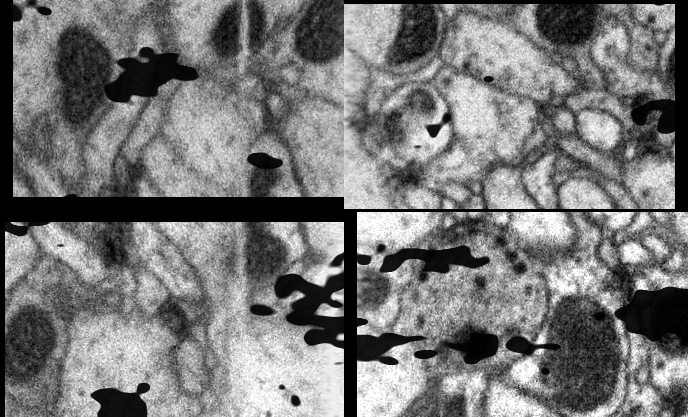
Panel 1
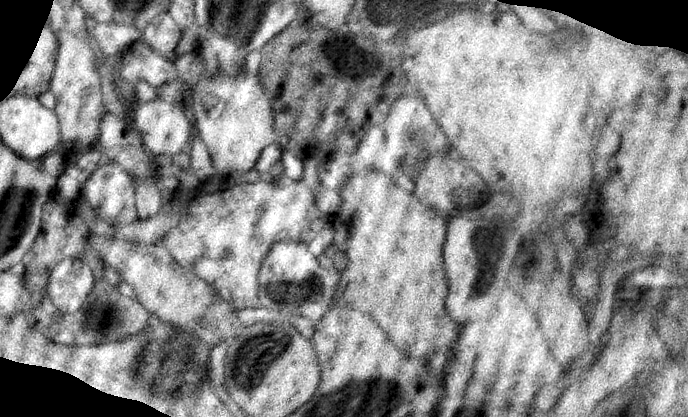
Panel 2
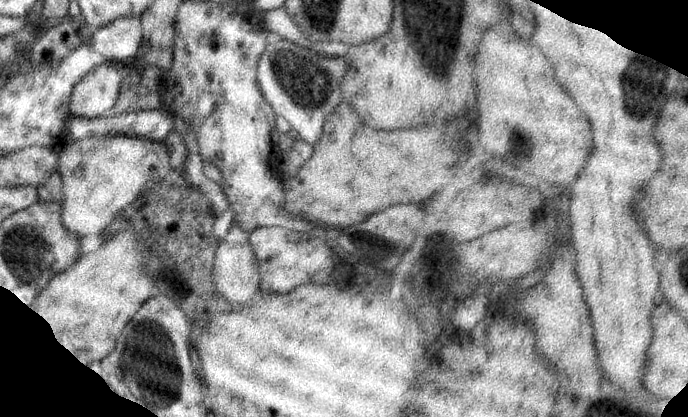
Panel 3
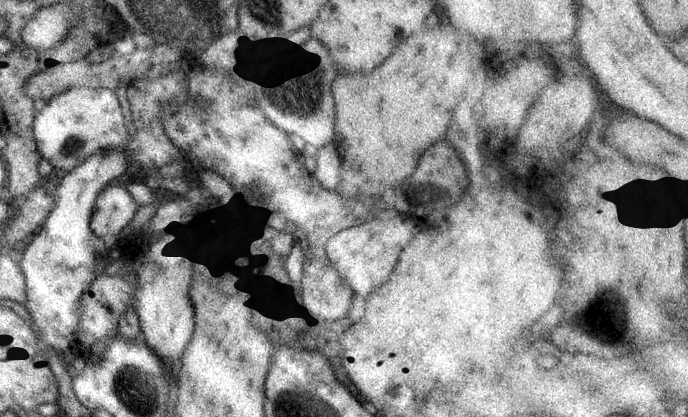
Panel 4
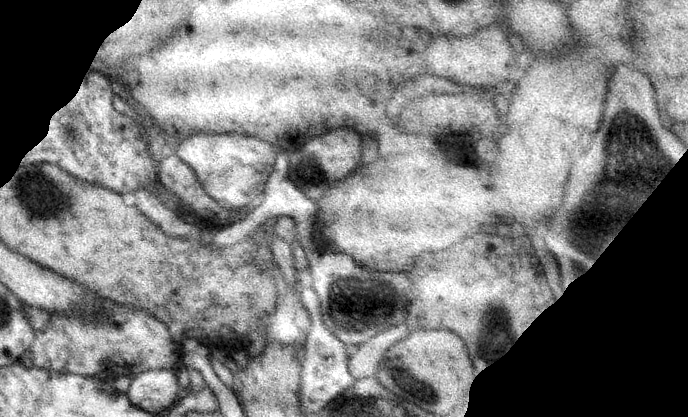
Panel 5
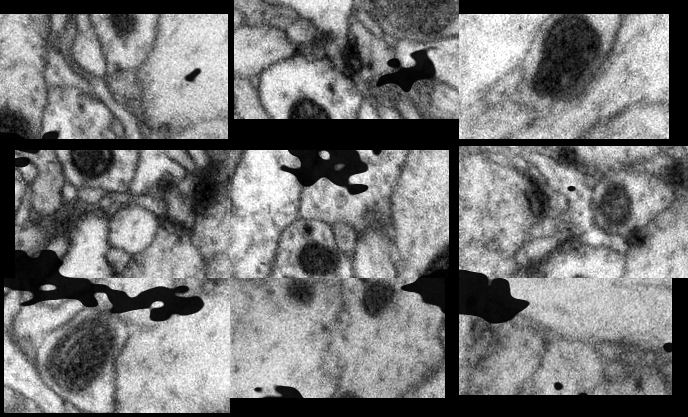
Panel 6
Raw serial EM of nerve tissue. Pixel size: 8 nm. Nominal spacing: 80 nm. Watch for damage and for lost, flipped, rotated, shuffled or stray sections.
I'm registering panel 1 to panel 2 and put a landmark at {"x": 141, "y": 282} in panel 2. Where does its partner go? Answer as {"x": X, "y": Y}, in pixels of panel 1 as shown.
{"x": 545, "y": 61}

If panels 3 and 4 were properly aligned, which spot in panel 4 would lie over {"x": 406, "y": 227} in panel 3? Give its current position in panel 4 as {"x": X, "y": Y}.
{"x": 453, "y": 153}

